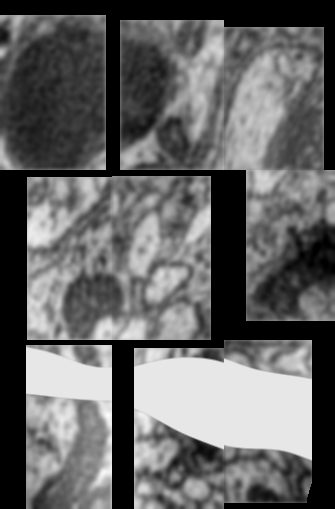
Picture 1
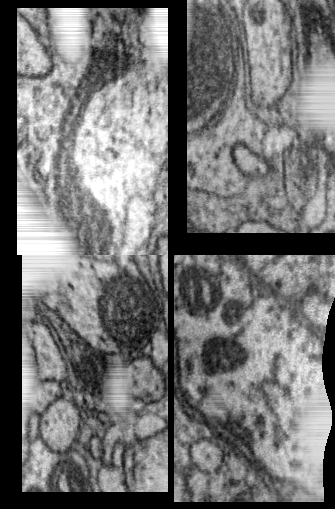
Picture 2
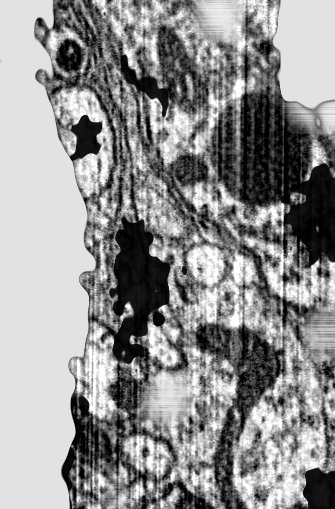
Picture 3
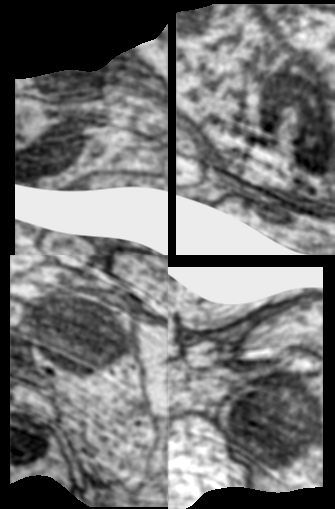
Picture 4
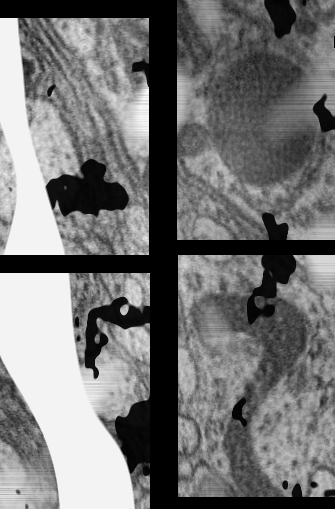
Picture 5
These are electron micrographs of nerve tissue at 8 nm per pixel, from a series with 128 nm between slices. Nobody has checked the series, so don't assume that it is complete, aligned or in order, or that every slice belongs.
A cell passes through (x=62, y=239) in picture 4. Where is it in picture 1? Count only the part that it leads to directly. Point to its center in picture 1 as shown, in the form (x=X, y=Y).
(x=165, y=279)

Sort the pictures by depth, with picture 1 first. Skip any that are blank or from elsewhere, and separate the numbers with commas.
1, 5, 3, 2, 4

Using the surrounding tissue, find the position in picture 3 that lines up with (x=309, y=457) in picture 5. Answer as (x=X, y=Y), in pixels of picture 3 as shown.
(x=285, y=485)

